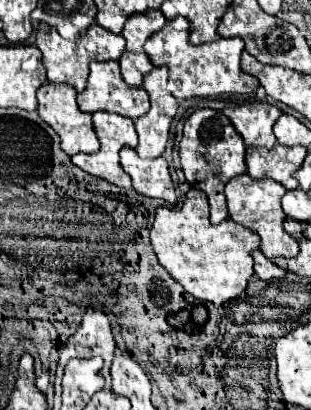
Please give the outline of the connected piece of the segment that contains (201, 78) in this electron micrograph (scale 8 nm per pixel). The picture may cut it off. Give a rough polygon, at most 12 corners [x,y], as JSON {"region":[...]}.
{"region":[[169,21],[145,43],[167,65],[175,99],[251,95],[241,39],[191,45],[189,23]]}

